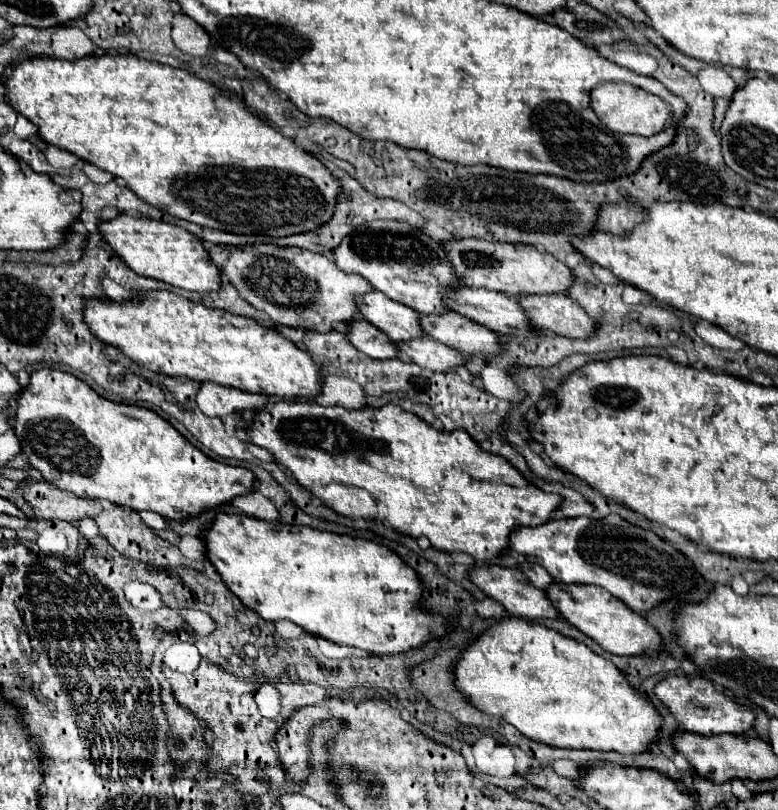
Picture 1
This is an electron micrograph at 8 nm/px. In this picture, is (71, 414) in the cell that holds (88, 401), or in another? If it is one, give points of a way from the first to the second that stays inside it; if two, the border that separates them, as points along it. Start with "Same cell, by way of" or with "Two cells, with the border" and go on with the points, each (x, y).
Same cell, by way of (82, 395)

